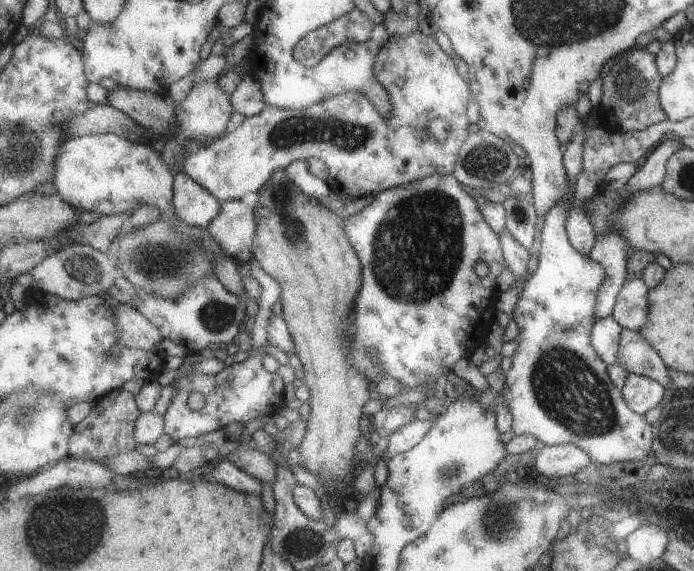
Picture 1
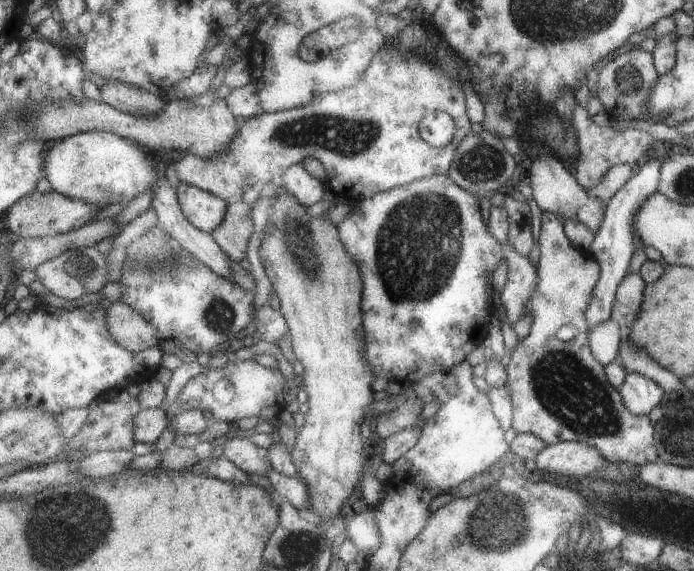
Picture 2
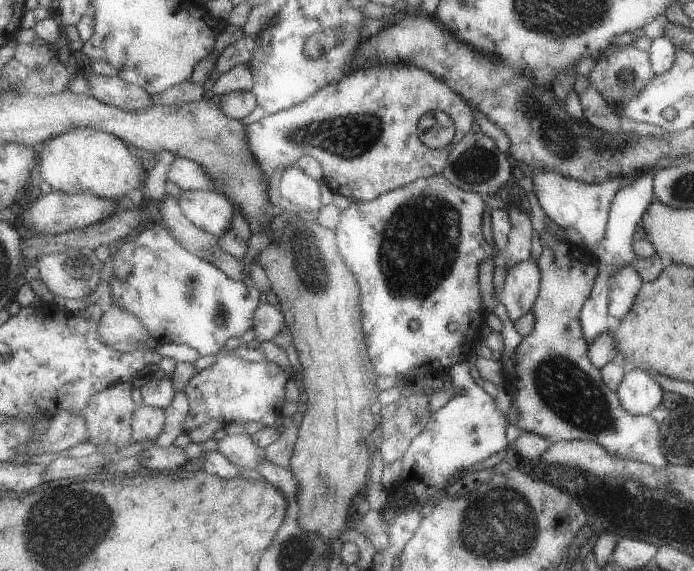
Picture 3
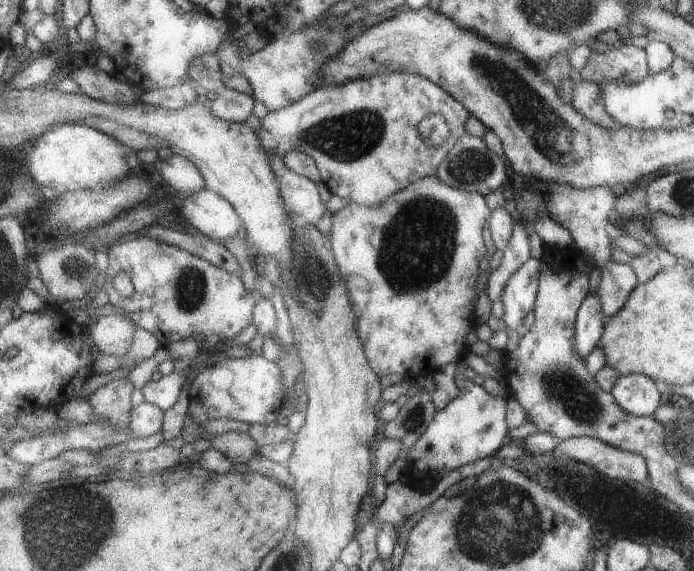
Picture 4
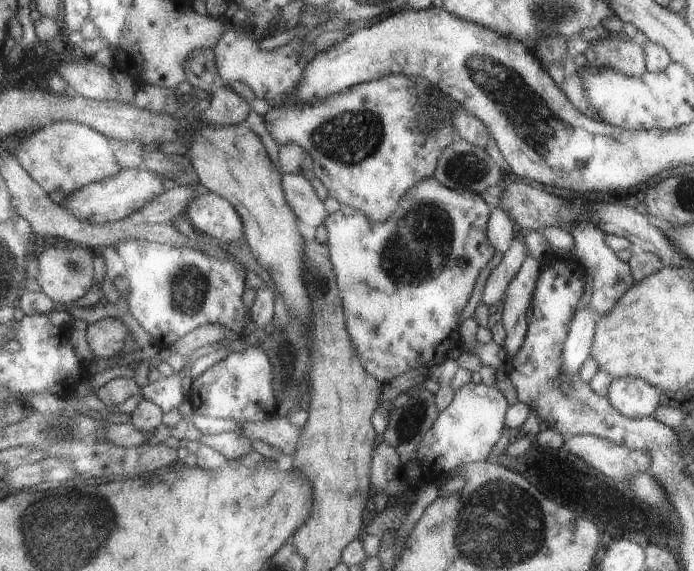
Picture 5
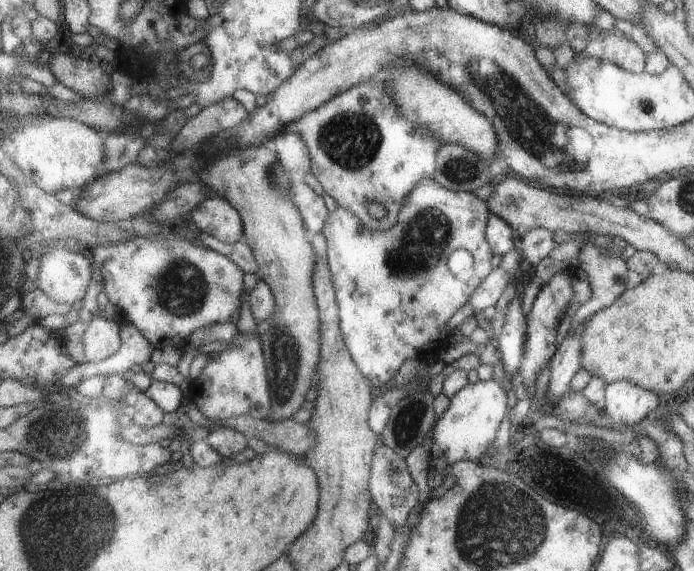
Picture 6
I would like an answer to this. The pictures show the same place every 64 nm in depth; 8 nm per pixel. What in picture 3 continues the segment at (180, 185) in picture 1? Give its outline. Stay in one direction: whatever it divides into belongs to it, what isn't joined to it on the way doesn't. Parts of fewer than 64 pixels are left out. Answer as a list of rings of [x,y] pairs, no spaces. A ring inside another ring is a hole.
[[[195,190],[195,192],[183,192],[181,208],[185,210],[185,216],[207,234],[215,234],[215,238],[221,238],[233,228],[233,222],[237,218],[237,208],[233,200],[227,194],[215,192],[215,190]]]

